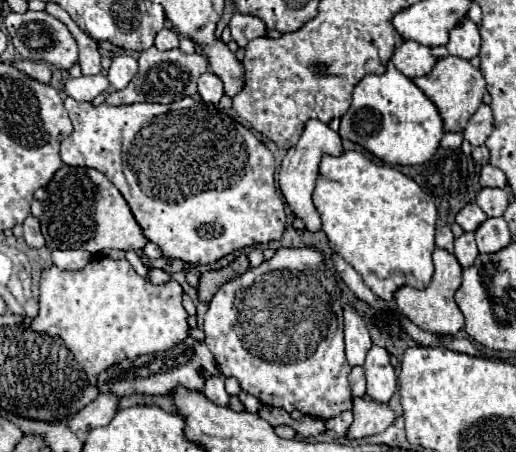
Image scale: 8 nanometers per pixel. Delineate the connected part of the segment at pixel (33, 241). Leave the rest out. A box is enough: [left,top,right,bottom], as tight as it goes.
[24,216,44,248]

